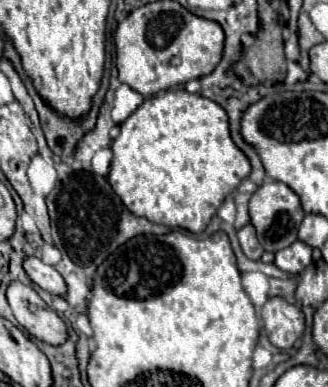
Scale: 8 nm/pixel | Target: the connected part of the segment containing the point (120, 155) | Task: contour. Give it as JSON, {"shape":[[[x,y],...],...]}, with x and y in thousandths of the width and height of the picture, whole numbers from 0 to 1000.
{"shape":[[[515,230],[448,251],[369,323],[363,349],[338,370],[345,416],[326,468],[363,504],[375,530],[418,561],[509,587],[552,587],[582,602],[619,602],[686,504],[710,499],[759,452],[759,411],[723,385],[698,349],[692,292],[674,271],[619,245],[570,240],[564,230]]]}

